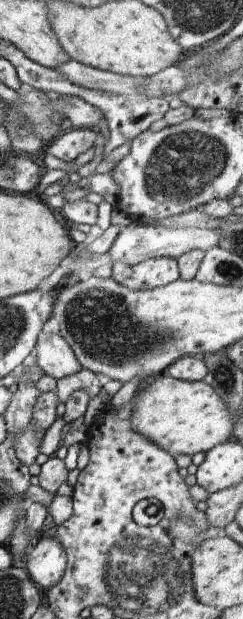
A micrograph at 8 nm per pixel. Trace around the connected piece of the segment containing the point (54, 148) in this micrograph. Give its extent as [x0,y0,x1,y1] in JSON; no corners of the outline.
[47,127,98,161]

